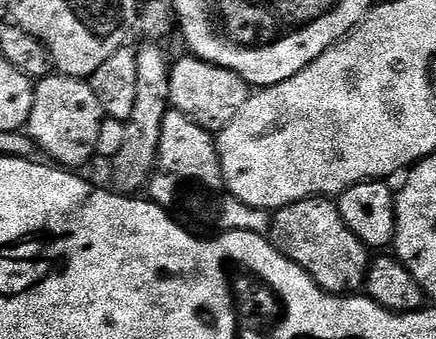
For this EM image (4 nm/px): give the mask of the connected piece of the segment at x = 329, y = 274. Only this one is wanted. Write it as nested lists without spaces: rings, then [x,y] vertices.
[[[331,197],[303,198],[301,202],[275,211],[272,214],[270,241],[327,293],[348,296],[363,287],[370,261],[369,247],[360,242],[350,228],[346,228],[339,205]]]

